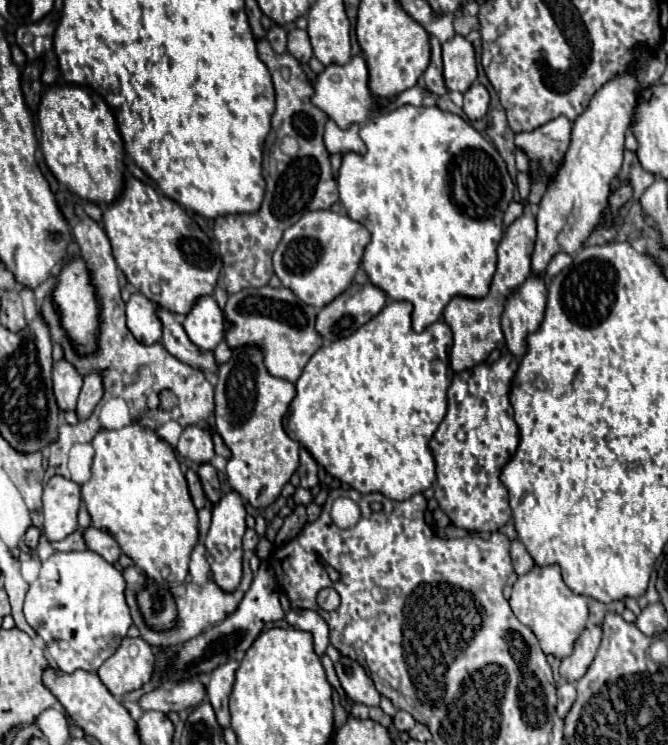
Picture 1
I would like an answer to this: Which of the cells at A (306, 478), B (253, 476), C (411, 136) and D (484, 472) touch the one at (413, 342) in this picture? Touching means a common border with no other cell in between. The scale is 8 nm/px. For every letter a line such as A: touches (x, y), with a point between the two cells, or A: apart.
A: touches (311, 455)
B: touches (284, 418)
C: touches (412, 314)
D: touches (435, 431)

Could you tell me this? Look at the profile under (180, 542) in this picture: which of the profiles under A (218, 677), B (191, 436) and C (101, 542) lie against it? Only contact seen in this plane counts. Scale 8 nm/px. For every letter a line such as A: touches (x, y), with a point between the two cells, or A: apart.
A: apart
B: touches (177, 454)
C: touches (109, 535)

